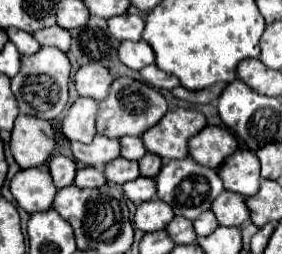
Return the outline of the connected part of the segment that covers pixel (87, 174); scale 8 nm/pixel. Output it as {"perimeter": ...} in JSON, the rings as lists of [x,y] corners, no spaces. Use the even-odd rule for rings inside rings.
{"perimeter":[[[86,166],[86,168],[80,168],[76,172],[76,180],[74,180],[76,186],[80,188],[100,188],[106,184],[106,176],[100,168],[94,168],[94,166]]]}

